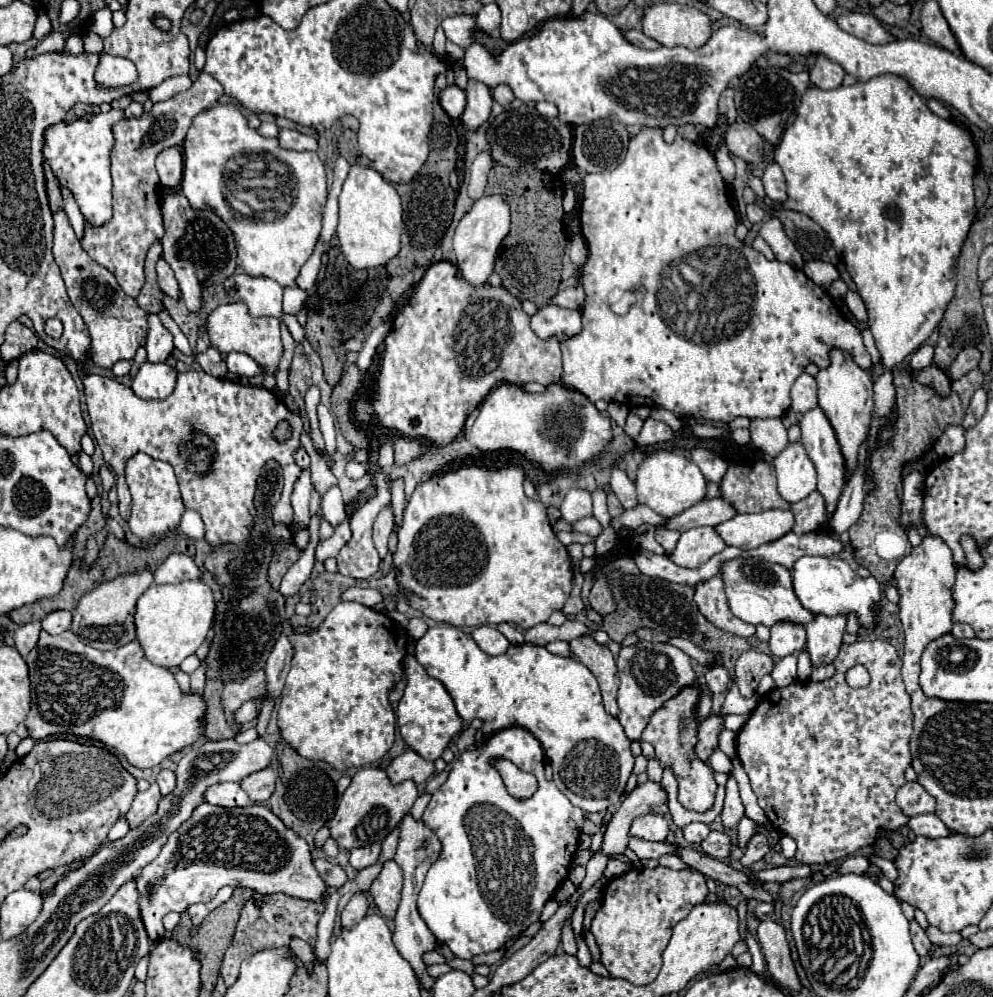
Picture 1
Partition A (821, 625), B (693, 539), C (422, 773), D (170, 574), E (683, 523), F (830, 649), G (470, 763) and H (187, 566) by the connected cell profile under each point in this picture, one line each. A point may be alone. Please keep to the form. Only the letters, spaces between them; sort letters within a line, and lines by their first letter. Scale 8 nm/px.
A F
B
C
D H
E
G

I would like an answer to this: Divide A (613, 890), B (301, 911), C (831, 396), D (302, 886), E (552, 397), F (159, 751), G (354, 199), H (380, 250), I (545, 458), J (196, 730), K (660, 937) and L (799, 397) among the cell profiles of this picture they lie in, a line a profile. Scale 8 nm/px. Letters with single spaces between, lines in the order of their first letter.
A K
B
C
D
E I
F J
G H
L

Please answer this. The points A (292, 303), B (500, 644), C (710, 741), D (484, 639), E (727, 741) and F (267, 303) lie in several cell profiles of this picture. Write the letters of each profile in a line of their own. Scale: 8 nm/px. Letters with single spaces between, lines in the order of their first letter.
A
B D
C
E
F

